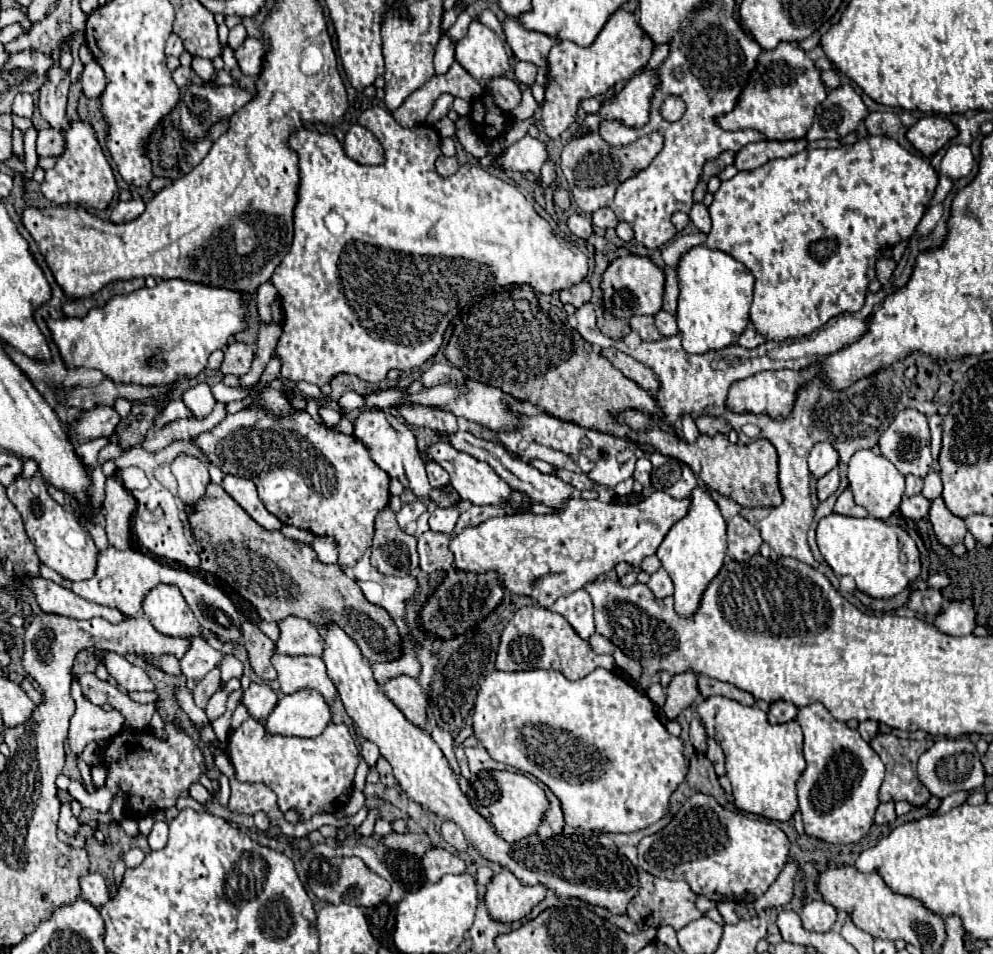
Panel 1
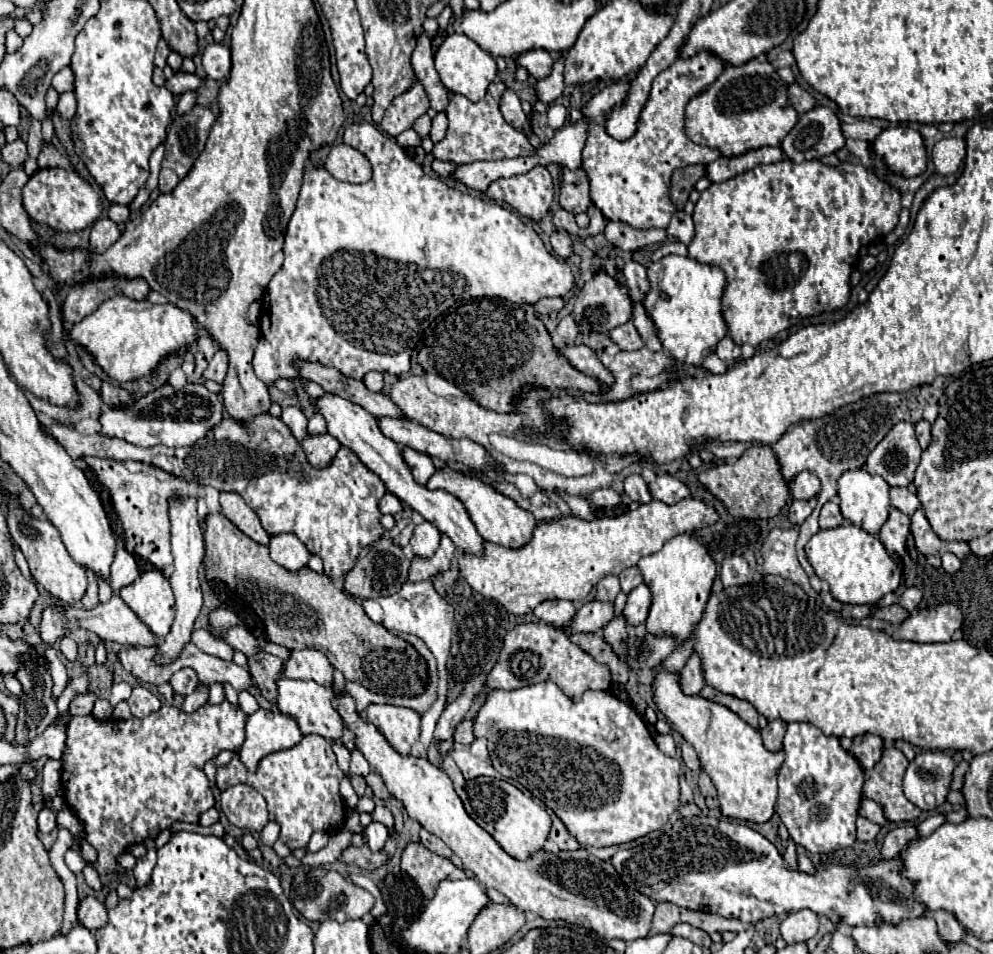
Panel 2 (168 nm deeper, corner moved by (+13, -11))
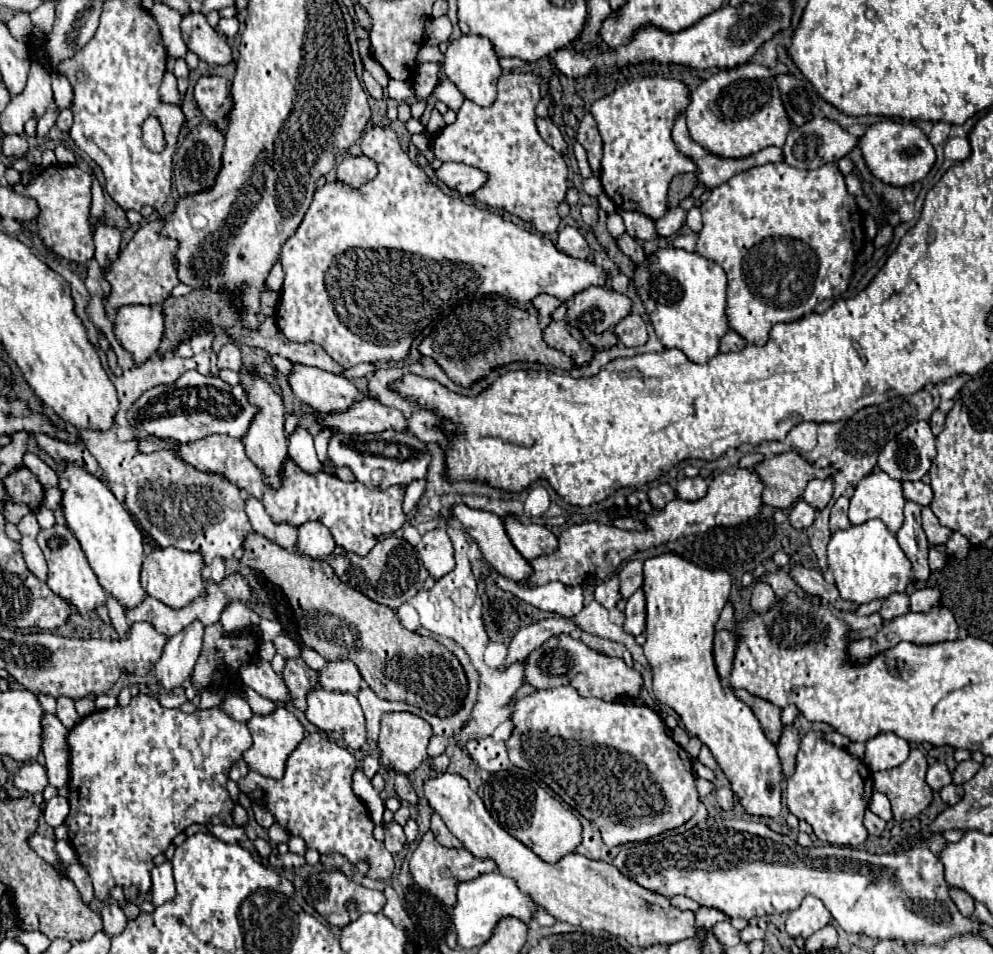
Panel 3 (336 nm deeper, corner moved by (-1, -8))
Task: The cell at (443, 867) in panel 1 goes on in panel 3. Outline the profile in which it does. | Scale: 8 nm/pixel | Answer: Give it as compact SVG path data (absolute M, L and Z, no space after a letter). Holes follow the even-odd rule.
M427 832L419 846L415 848L413 856L411 856L411 862L409 862L409 868L411 868L411 874L415 878L415 882L431 892L433 896L437 896L445 906L455 906L457 904L457 886L461 882L467 882L467 880L475 880L479 878L481 874L487 874L487 872L493 872L497 870L497 864L491 860L491 858L475 858L469 850L465 848L445 848L441 846L433 832Z

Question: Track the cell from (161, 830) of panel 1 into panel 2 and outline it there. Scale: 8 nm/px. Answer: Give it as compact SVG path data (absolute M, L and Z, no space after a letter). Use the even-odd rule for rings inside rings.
M147 849L147 853L137 859L137 865L135 865L135 869L133 869L133 871L135 871L137 885L149 881L149 875L151 875L153 867L155 867L155 849Z

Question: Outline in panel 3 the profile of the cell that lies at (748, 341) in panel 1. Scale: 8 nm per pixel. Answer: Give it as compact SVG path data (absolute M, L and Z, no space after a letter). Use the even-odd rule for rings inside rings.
M727 330L719 342L719 352L731 352L731 350L739 350L743 346L745 346L745 340L735 330Z

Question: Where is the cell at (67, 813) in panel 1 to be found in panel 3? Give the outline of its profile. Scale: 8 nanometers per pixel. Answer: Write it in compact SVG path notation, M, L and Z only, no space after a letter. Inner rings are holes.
M53 796L53 798L45 804L43 816L45 816L45 822L47 822L51 828L55 828L55 826L59 826L59 824L65 822L67 812L69 812L69 802L67 802L67 798L63 798L63 796Z

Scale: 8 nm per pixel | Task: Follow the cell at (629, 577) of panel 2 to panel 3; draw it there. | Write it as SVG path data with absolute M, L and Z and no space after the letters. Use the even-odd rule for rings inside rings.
M641 560L627 562L617 572L617 576L619 576L619 594L621 594L621 598L627 600L643 584L643 562Z

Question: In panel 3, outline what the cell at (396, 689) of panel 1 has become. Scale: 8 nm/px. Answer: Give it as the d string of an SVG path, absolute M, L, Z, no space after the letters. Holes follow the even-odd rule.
M391 712L385 714L381 720L381 734L379 734L379 750L381 750L381 764L387 770L395 770L399 774L409 776L419 768L423 760L427 760L427 744L431 738L431 726L409 712Z

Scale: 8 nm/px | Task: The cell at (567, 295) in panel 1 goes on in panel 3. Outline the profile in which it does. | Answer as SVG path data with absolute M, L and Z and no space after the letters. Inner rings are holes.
M539 294L531 304L537 308L537 312L541 316L551 316L551 312L561 304L561 300L557 300L555 296L549 296L549 294Z

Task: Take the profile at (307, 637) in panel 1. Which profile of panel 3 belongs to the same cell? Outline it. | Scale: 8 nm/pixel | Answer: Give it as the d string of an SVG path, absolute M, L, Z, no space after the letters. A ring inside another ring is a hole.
M339 660L339 662L329 662L327 668L319 672L319 684L325 690L347 692L347 694L359 696L363 678L351 660Z

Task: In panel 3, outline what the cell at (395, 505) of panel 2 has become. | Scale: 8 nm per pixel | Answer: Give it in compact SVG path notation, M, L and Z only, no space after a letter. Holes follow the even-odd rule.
M492 572L491 576L501 589L513 592L521 600L537 606L539 610L555 612L559 616L569 618L569 616L575 616L575 612L581 612L581 608L583 608L581 586L567 586L563 582L549 582L545 586L527 588L527 586L515 584L497 572Z

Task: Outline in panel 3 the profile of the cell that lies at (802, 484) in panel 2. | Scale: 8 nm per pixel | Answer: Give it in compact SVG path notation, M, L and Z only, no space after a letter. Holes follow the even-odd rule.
M811 480L803 492L803 500L811 504L815 510L823 510L833 496L833 482L827 480Z

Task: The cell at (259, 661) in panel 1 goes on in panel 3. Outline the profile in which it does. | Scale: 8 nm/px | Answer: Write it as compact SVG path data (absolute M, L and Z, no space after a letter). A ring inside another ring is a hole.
M301 658L287 660L287 666L283 670L283 680L289 688L293 704L305 712L307 710L307 694L319 686L317 672L311 670Z

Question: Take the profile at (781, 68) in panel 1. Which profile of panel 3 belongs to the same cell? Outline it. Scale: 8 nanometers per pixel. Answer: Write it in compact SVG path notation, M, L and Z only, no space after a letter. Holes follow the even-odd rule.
M741 64L709 76L691 92L685 114L689 136L719 158L745 158L767 146L781 148L791 130L779 100L775 74L761 64Z

